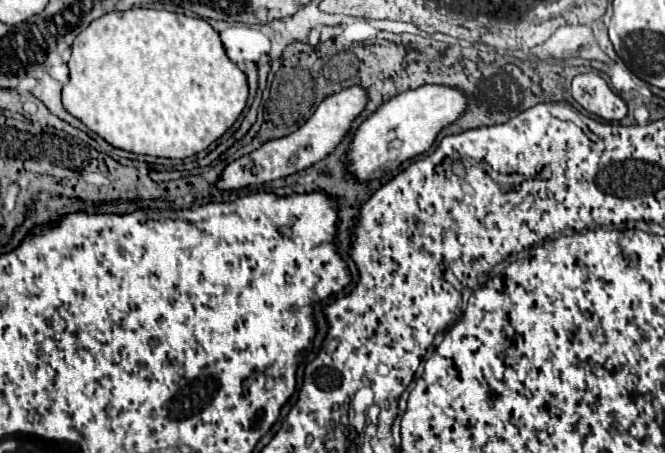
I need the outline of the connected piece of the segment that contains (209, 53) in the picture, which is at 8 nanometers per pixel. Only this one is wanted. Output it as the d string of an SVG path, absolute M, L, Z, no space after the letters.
M128 9L128 11L114 11L114 13L106 13L100 19L92 21L88 29L84 29L72 45L72 57L68 61L70 67L70 81L64 85L62 89L62 103L68 109L68 113L72 113L74 117L78 117L88 129L92 129L96 135L100 135L102 139L106 139L112 147L124 149L124 151L132 151L138 155L154 155L154 157L162 157L168 159L185 159L208 149L216 139L220 139L240 117L240 113L246 107L246 99L248 99L248 81L244 71L238 69L236 63L232 63L224 51L224 45L220 41L220 35L214 31L214 27L210 23L206 23L200 17L188 17L184 13L170 13L170 11L156 11L156 9Z

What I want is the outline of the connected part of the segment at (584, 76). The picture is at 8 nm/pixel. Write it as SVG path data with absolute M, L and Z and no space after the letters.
M580 73L570 85L572 99L588 113L598 115L604 121L622 121L628 115L626 103L616 95L598 73Z

